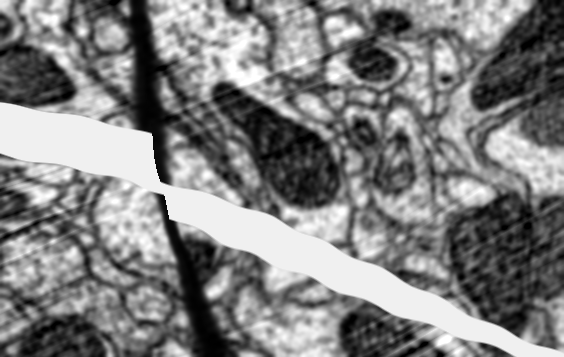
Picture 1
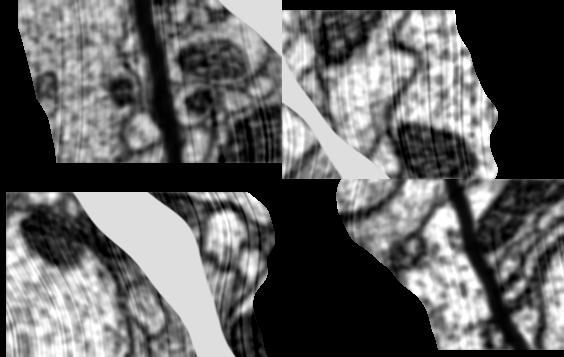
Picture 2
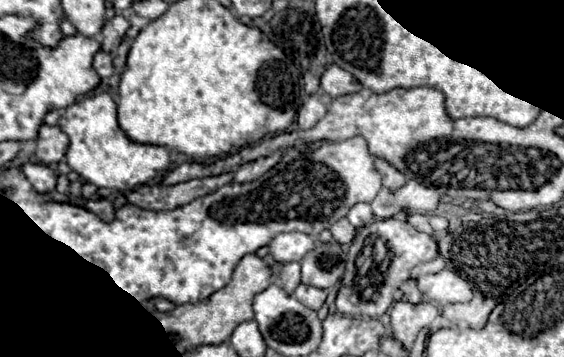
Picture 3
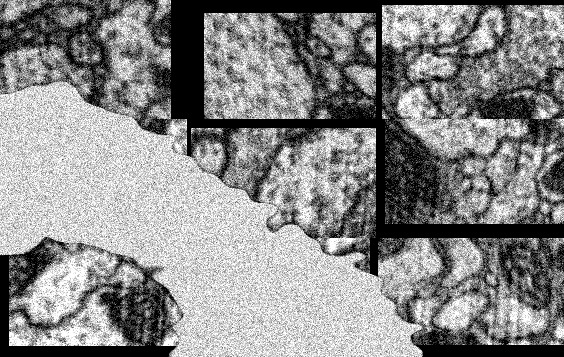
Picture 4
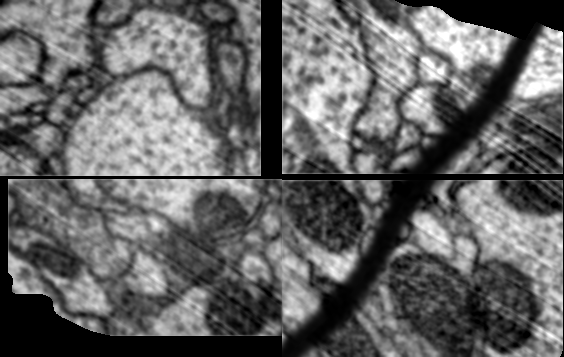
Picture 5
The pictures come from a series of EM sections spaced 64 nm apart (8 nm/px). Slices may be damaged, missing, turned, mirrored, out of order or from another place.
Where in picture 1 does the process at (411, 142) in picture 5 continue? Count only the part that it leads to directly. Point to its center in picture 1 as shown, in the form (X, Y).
(335, 97)

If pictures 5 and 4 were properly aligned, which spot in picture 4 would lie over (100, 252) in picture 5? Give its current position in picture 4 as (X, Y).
(458, 93)

